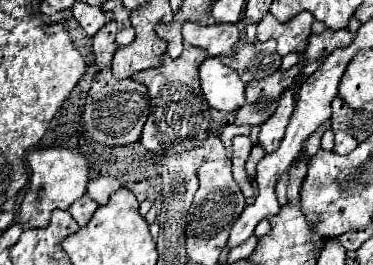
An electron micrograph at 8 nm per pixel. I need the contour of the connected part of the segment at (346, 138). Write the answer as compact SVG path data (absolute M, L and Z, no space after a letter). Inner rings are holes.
M335 132L335 154L349 154L351 150L357 148L357 140L353 136L349 136L347 132Z

